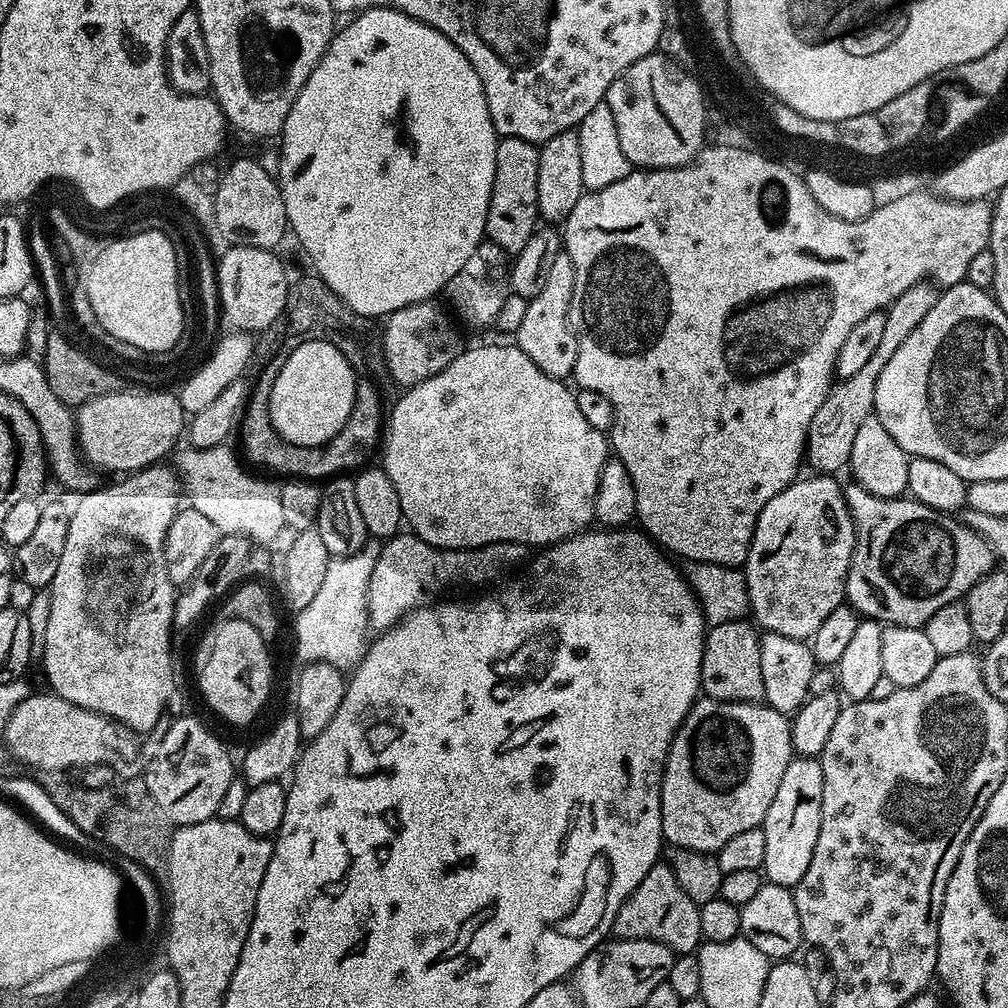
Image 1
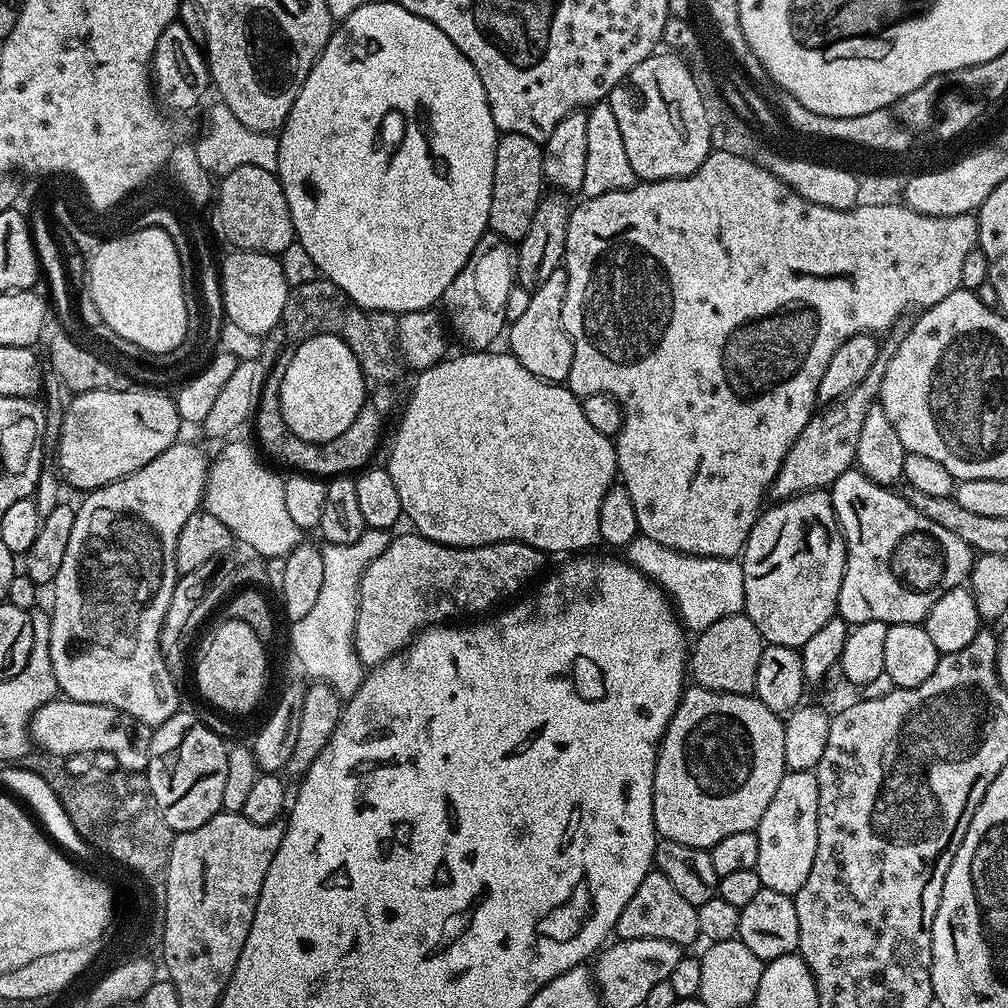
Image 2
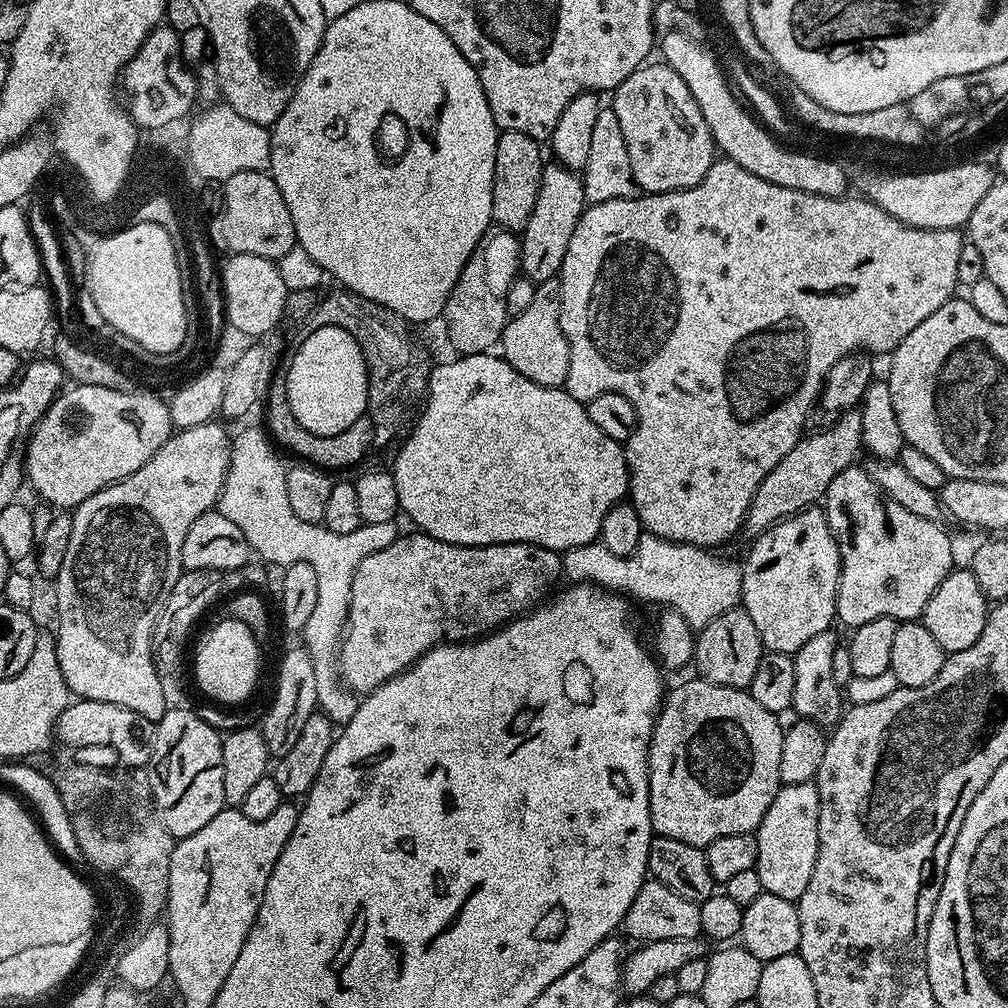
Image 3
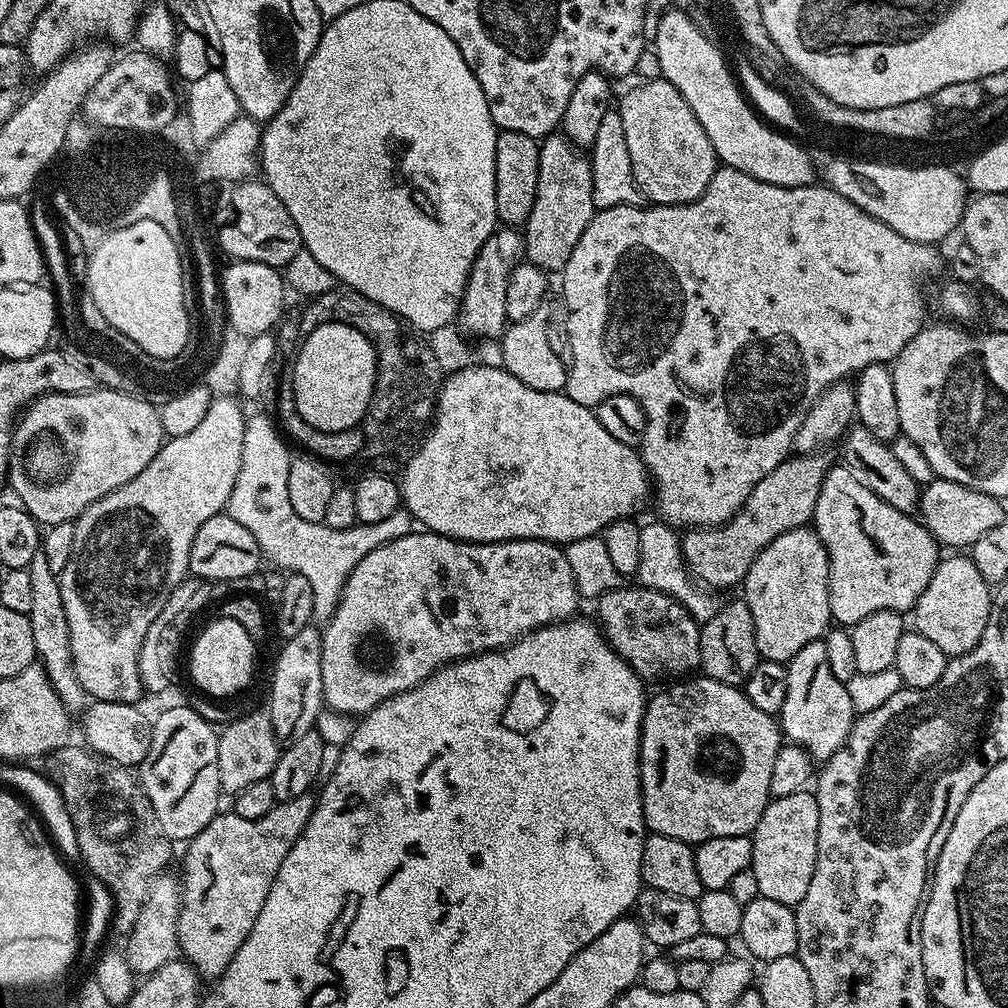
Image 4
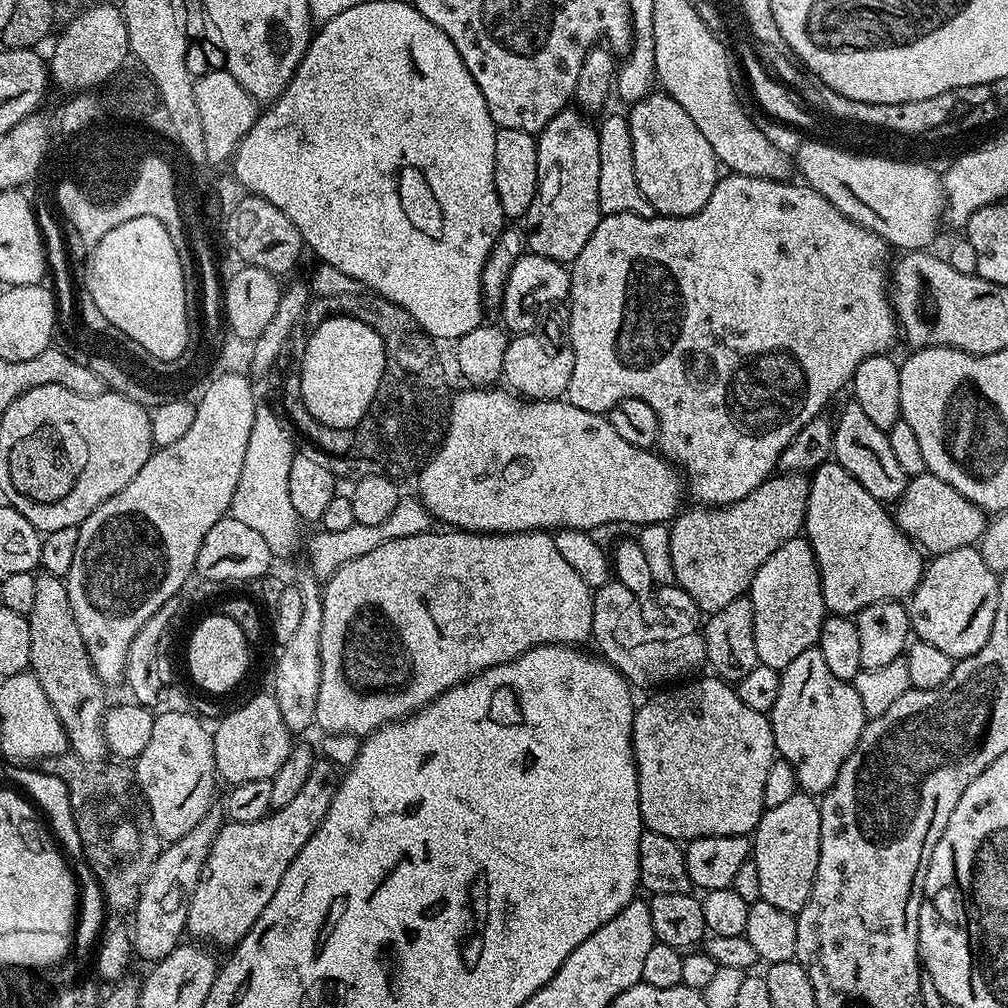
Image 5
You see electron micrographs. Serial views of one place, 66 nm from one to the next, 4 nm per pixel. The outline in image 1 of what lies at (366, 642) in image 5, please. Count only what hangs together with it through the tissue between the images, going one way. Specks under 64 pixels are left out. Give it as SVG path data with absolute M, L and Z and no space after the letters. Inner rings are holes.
M397 534L381 547L378 562L374 562L374 574L370 574L368 591L368 626L373 633L385 632L401 620L413 608L425 603L427 596L436 596L447 588L472 588L475 584L488 584L496 580L507 568L515 564L523 565L525 545L522 544L488 544L485 548L439 548L426 542L415 534Z

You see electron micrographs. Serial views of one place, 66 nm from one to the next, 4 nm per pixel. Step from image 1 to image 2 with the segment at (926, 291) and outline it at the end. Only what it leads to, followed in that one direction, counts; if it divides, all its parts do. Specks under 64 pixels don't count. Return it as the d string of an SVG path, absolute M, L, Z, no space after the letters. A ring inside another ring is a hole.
M901 318L892 325L890 331L883 337L878 358L874 367L868 371L866 378L847 392L841 400L827 404L813 411L812 417L802 426L802 434L790 446L790 450L770 489L773 501L789 500L792 496L800 496L803 492L824 490L831 486L842 474L846 474L856 463L858 454L858 438L862 435L862 426L866 423L866 414L880 399L882 378L886 378L886 366L890 366L890 358L894 358L894 350L906 338L910 324Z

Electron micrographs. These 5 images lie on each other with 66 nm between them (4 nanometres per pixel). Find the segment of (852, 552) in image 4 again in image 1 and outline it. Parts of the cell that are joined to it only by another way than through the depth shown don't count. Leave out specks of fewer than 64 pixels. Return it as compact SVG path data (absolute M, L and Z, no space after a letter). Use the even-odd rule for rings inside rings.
M855 482L849 483L849 485L844 488L844 497L846 498L848 509L854 522L856 549L852 555L852 565L848 571L848 581L844 583L844 595L847 603L851 604L852 609L860 613L861 617L870 620L879 620L885 625L901 624L902 626L910 626L911 628L921 627L927 624L935 612L942 610L942 606L957 603L957 601L968 593L970 586L974 586L974 582L978 582L986 573L993 571L995 564L992 563L997 563L998 560L996 553L992 551L990 545L980 535L974 530L967 528L965 524L961 524L959 519L953 518L951 515L943 512L935 512L930 506L919 504L918 501L911 498L887 500L886 498L878 498L874 494L870 494L862 485Z

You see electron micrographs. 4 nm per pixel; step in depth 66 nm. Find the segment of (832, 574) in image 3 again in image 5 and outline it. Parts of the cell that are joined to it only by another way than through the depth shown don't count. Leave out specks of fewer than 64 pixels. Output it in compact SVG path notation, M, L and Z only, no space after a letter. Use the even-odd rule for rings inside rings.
M807 539L787 540L758 566L758 574L752 579L750 599L754 610L754 646L760 663L783 670L802 654L802 650L817 647L826 609L820 568Z

